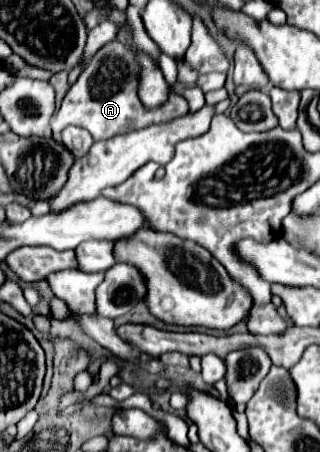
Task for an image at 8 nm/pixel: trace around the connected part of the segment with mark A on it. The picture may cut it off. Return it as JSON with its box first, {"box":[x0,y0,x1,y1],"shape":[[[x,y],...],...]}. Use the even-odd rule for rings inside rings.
{"box":[52,40,188,142],"shape":[[[120,40],[108,42],[88,60],[82,74],[64,96],[58,114],[52,118],[54,138],[58,138],[66,126],[80,126],[86,128],[96,142],[100,142],[136,128],[146,128],[148,124],[160,124],[188,114],[188,102],[174,90],[170,90],[168,104],[160,104],[160,108],[144,108],[136,96],[138,84],[140,64],[136,64],[136,50]]]}

